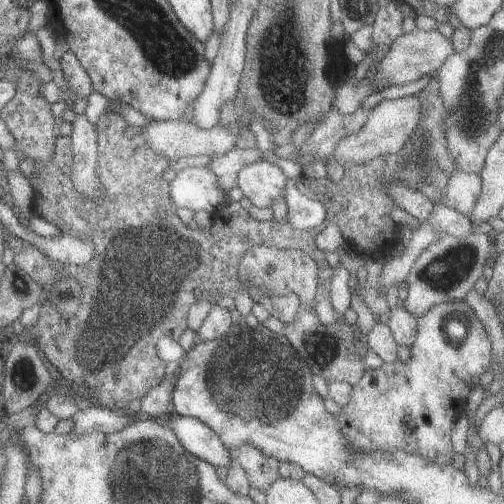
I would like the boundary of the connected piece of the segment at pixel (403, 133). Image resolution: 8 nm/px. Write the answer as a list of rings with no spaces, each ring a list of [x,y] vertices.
[[[408,96],[398,98],[398,100],[383,99],[372,108],[366,123],[357,132],[346,136],[323,162],[326,164],[329,160],[336,160],[340,165],[347,163],[364,165],[380,156],[398,156],[417,130],[421,122],[421,113],[422,108],[420,108],[418,96]]]

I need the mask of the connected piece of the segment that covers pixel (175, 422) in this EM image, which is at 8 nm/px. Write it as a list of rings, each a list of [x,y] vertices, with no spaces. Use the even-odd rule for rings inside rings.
[[[169,411],[163,425],[176,434],[176,438],[189,454],[214,467],[228,467],[230,464],[228,449],[204,422],[190,416],[179,416]]]

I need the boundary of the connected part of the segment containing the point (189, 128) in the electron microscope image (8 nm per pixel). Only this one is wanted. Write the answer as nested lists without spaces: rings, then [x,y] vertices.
[[[181,119],[152,121],[143,129],[142,136],[144,136],[146,144],[154,152],[160,152],[162,156],[170,158],[170,162],[174,163],[183,157],[195,155],[210,157],[225,154],[235,148],[236,141],[244,132],[244,130],[240,130],[240,134],[236,134],[236,132],[230,132],[228,128],[222,128],[222,126],[214,126],[212,129],[200,129],[193,123],[182,122]]]

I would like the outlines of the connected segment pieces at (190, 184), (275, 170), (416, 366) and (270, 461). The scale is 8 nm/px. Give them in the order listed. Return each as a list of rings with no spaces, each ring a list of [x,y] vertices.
[[[184,168],[168,184],[172,202],[178,207],[185,207],[195,212],[207,211],[213,214],[218,206],[226,204],[225,192],[218,186],[216,176],[208,168]]]
[[[261,159],[244,166],[236,176],[237,187],[253,207],[270,208],[278,198],[284,197],[288,178],[275,162]]]
[[[446,302],[430,308],[418,318],[416,339],[411,345],[408,360],[383,363],[379,368],[368,368],[352,387],[348,404],[340,406],[338,420],[344,438],[352,450],[358,452],[396,452],[396,450],[420,456],[438,466],[453,462],[455,452],[451,431],[461,412],[465,411],[467,397],[492,364],[491,341],[484,332],[482,322],[463,302]]]
[[[242,444],[237,449],[238,462],[246,474],[249,487],[263,493],[279,478],[279,461],[264,455],[254,444]]]

